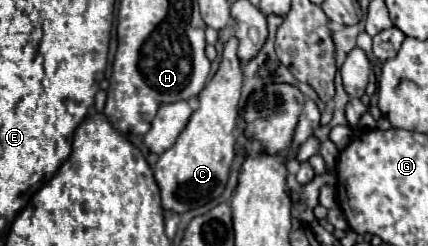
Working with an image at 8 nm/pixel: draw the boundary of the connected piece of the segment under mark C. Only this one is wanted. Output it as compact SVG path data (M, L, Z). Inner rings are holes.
M231 37L221 55L221 63L213 79L199 93L199 107L193 111L189 123L177 137L175 145L167 149L157 165L155 179L161 189L163 209L185 213L189 209L201 207L211 199L219 197L227 185L229 169L233 163L235 149L235 123L237 123L237 107L243 85L243 69L237 59L237 39Z

